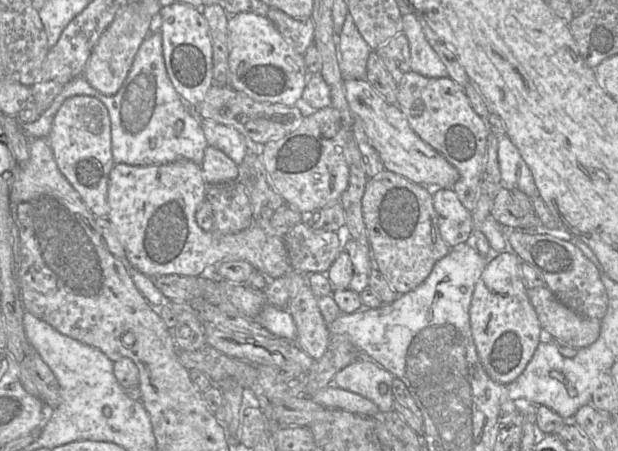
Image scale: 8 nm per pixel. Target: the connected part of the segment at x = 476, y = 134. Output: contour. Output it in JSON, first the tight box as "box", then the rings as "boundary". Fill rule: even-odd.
{"box":[397,70,489,214],"boundary":[[[410,70],[398,83],[397,106],[407,118],[413,131],[458,170],[459,179],[454,184],[453,190],[460,202],[472,214],[480,195],[481,181],[486,165],[486,143],[489,131],[485,119],[473,110],[465,93],[465,87],[457,84],[449,76],[426,77]]]}

